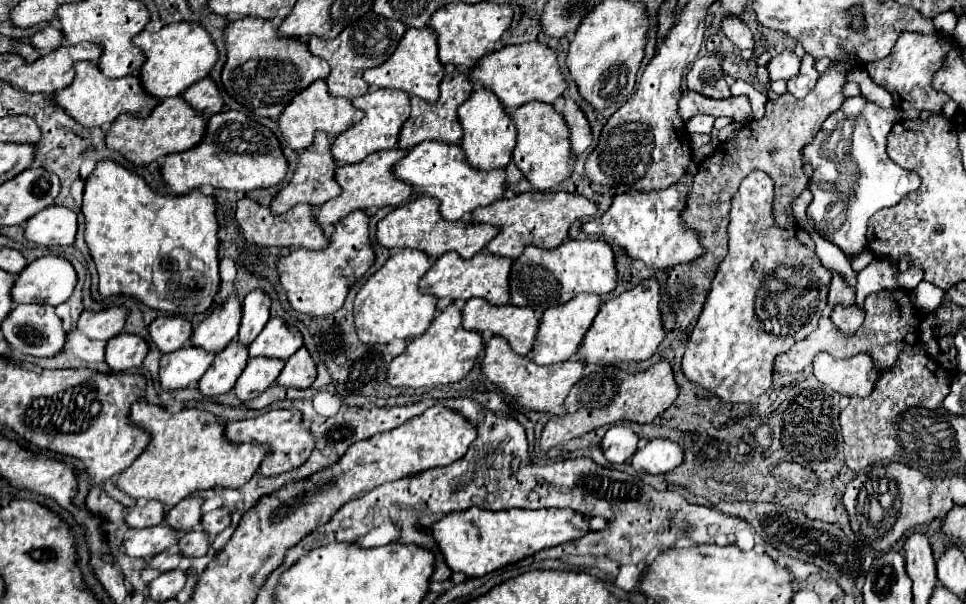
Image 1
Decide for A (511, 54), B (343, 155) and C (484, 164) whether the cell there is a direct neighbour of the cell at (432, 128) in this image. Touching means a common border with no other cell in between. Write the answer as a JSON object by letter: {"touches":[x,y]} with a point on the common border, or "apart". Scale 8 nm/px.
{"A":{"touches":[469,80]},"B":{"touches":[404,121]},"C":{"touches":[456,115]}}

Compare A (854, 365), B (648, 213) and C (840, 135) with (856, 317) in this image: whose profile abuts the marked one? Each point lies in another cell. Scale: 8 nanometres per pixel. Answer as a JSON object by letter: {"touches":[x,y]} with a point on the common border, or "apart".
{"A":"apart","B":"apart","C":"apart"}

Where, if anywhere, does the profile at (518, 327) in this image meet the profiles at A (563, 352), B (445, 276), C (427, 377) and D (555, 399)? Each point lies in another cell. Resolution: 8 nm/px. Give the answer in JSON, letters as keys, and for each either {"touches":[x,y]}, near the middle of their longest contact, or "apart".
{"A":{"touches":[534,335]},"B":{"touches":[487,301]},"C":{"touches":[464,327]},"D":{"touches":[509,346]}}

